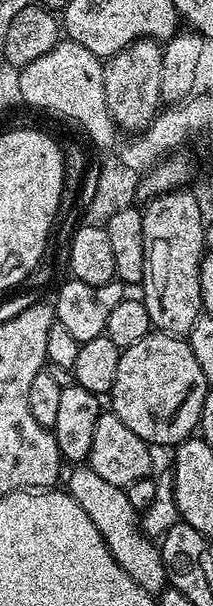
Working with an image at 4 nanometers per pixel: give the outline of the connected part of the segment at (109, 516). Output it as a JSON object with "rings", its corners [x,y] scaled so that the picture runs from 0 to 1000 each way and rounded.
{"rings":[[[352,771],[315,787],[305,810],[437,856],[437,870],[474,880],[474,889],[493,893],[493,903],[531,916],[549,931],[582,936],[615,932],[728,932],[761,934],[765,917],[746,914],[732,894],[704,886],[676,886],[671,875],[653,870],[657,848],[606,830],[606,817],[573,800],[507,797],[498,790],[474,790],[455,777],[423,771]]]}

